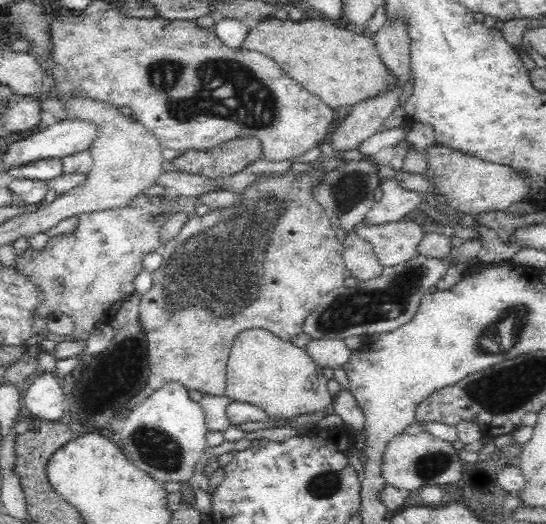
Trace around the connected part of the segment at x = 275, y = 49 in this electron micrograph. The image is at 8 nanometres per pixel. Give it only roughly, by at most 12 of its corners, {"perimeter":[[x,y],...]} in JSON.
{"perimeter":[[320,18],[260,20],[266,54],[337,111],[400,90],[372,37]]}

